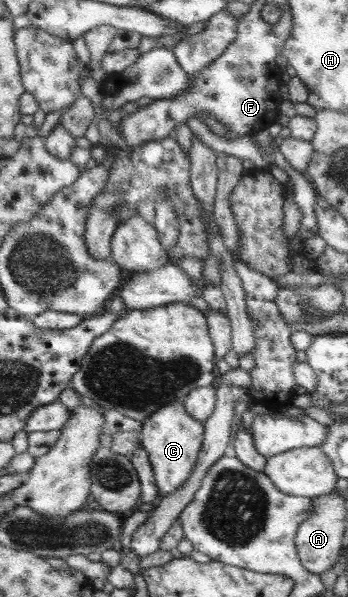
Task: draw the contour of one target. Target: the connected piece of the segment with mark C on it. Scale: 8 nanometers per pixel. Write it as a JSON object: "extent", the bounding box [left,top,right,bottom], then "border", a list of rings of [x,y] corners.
{"extent":[139,400,205,497],"border":[[[184,400],[169,403],[146,418],[139,438],[142,446],[149,453],[161,497],[183,488],[193,475],[202,452],[205,435],[204,424],[195,420],[195,417],[187,410]]]}

